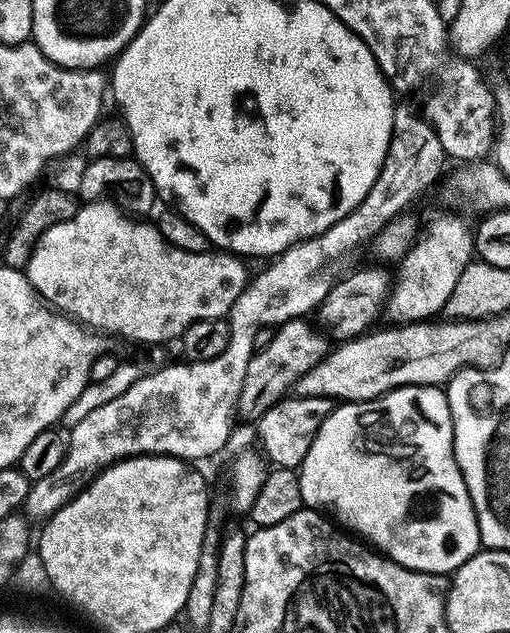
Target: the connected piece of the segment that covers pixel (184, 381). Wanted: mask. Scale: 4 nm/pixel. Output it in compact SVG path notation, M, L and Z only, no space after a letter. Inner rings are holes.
M403 103L396 104L395 114L393 115L393 131L391 132L391 142L389 143L389 151L385 155L385 163L381 167L381 171L377 175L377 179L373 183L373 187L369 187L369 195L365 195L365 199L361 199L361 203L351 212L351 214L345 219L341 219L337 223L333 223L333 227L329 227L323 233L319 233L316 237L309 237L306 241L298 241L295 245L289 246L285 252L278 254L270 262L271 265L268 269L263 269L259 274L252 276L248 280L247 286L241 291L241 295L237 295L237 299L233 303L230 313L227 314L225 320L229 327L229 343L225 343L225 351L221 351L221 355L216 355L214 359L208 361L189 361L186 363L178 363L179 365L167 365L164 369L159 369L156 373L144 372L137 379L137 383L133 383L133 387L129 387L129 391L125 391L122 395L117 395L117 399L112 399L109 403L104 403L103 406L97 407L97 411L89 411L89 415L85 415L85 419L81 419L81 423L70 426L69 429L69 444L67 447L67 454L65 459L61 463L61 467L57 467L57 471L52 471L50 475L45 475L45 479L40 481L31 482L31 490L29 495L25 499L23 509L25 510L26 516L33 519L33 517L40 517L40 519L46 519L52 517L57 511L61 511L61 507L65 507L65 503L72 501L76 495L83 490L83 486L87 482L91 481L103 470L108 469L109 466L115 464L116 461L125 461L128 457L177 457L180 461L186 461L188 463L199 463L202 457L211 457L227 440L231 437L231 413L233 417L233 410L239 401L241 395L241 387L245 383L245 371L249 367L251 357L255 354L256 349L253 347L253 339L257 335L257 331L262 328L269 328L271 326L278 327L286 323L287 321L293 321L296 319L303 319L308 316L307 312L318 310L319 304L325 299L325 295L330 291L332 282L327 281L327 277L323 272L330 267L334 261L339 261L343 256L346 255L347 249L354 247L358 241L374 238L375 234L379 233L393 218L400 216L421 193L425 192L439 176L442 178L443 173L443 161L448 160L447 152L441 147L441 139L437 135L437 131L431 125L431 122L427 119L422 112L419 113L411 105L403 105Z

